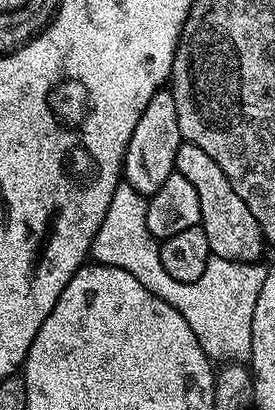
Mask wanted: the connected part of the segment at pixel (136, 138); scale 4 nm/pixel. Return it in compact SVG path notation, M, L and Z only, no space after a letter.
M171 90L156 92L154 98L150 98L146 110L142 110L142 118L138 118L134 134L130 134L130 142L124 151L123 183L134 186L138 194L151 198L162 186L162 182L166 182L166 178L170 178L170 174L176 171L176 155L181 143L174 94Z

